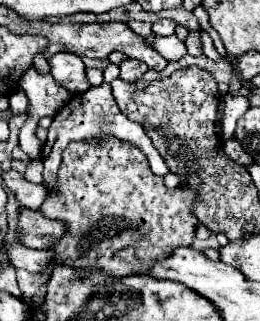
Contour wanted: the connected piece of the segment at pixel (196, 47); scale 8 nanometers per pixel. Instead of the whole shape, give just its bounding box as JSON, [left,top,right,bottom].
[185,31,203,57]

